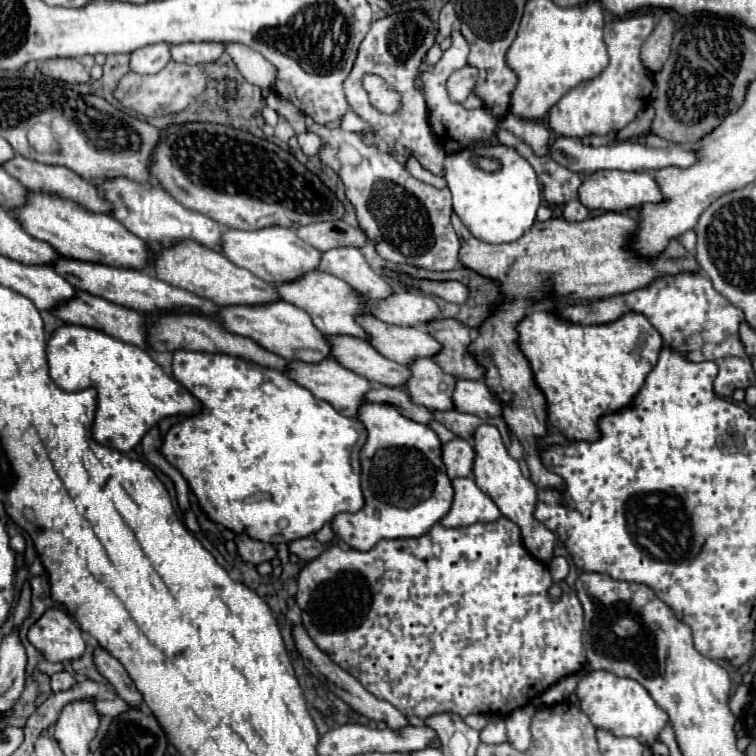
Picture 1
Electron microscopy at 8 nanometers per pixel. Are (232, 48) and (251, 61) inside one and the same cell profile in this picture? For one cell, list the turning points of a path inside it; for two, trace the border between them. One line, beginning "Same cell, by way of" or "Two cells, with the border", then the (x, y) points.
Same cell, by way of (242, 56)

